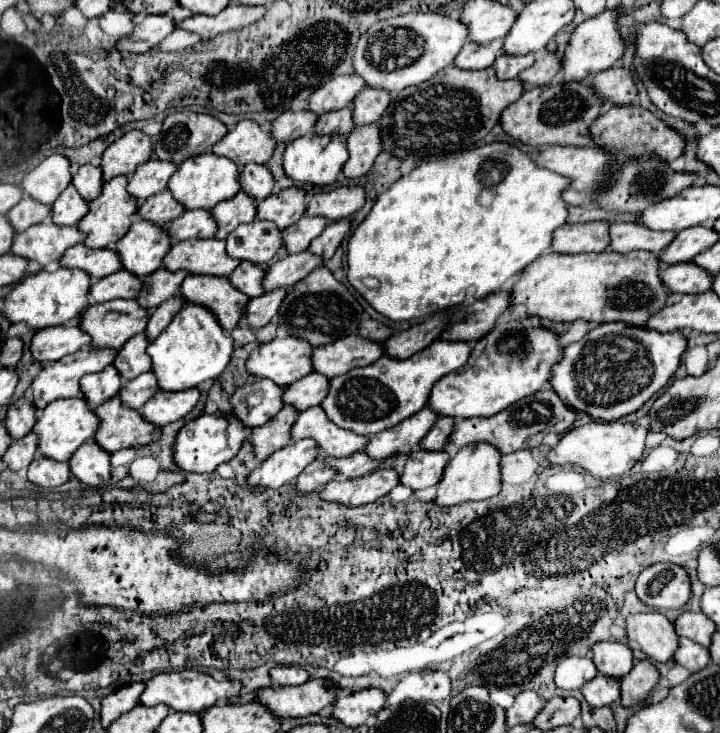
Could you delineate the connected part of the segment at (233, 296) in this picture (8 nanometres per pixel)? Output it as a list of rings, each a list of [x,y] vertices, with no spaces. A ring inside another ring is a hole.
[[[189,275],[181,285],[181,295],[189,303],[211,309],[227,331],[233,331],[239,325],[245,317],[245,303],[249,303],[249,297],[235,291],[227,277],[213,275]]]

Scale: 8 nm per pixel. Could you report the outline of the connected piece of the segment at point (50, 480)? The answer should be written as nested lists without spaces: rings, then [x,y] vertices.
[[[37,455],[33,459],[33,463],[29,465],[29,473],[27,473],[29,481],[39,485],[39,487],[59,487],[65,481],[69,481],[71,473],[69,473],[69,463],[57,463],[55,459],[45,459],[43,455]]]

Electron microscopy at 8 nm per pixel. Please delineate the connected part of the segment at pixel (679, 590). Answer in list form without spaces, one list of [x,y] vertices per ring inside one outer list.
[[[657,563],[641,571],[635,583],[637,597],[655,609],[679,609],[691,597],[689,575],[673,563]]]

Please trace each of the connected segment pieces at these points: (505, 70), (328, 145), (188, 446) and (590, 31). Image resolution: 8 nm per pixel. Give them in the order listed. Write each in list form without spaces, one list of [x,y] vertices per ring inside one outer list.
[[[529,53],[529,55],[499,55],[495,59],[495,71],[497,71],[497,77],[499,79],[515,79],[523,69],[531,67],[535,61],[535,55]]]
[[[309,133],[301,139],[295,139],[287,145],[283,155],[283,169],[285,175],[297,183],[313,183],[313,185],[331,185],[341,175],[341,167],[347,163],[349,151],[345,147],[345,135],[317,135]]]
[[[205,413],[181,427],[175,443],[175,463],[183,471],[213,473],[221,463],[233,459],[247,439],[249,435],[245,425],[233,413],[213,413],[213,415]]]
[[[619,7],[615,9],[605,9],[601,15],[583,21],[569,37],[569,45],[563,53],[563,79],[573,81],[573,79],[585,79],[591,73],[603,71],[613,67],[625,53],[627,43],[617,31],[617,21],[623,17],[623,11]]]

